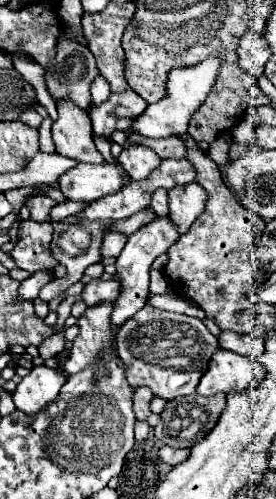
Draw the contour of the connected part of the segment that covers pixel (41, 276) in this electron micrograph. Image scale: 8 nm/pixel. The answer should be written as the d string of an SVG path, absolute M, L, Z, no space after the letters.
M39 270L31 274L25 282L21 282L21 300L35 300L39 296L39 290L51 280L51 270Z

